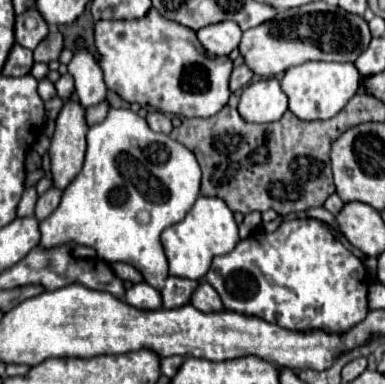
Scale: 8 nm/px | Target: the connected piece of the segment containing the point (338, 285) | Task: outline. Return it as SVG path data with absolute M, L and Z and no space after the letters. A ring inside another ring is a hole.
M317 219L283 221L273 233L259 231L247 239L241 239L231 253L213 259L205 281L219 293L225 309L243 315L255 315L293 331L321 327L325 331L343 333L357 325L369 311L367 271L361 259L355 257L347 245L337 241Z

